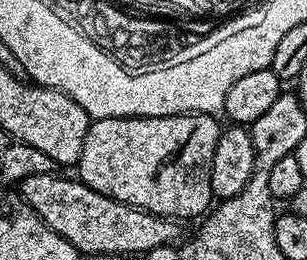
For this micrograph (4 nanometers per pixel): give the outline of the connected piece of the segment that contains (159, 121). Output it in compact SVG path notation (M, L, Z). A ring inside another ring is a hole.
M176 114L166 118L99 118L89 123L87 140L75 167L80 181L127 206L162 214L164 218L182 220L204 215L214 201L211 188L211 164L223 129L211 114Z

